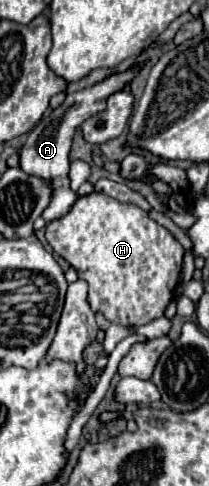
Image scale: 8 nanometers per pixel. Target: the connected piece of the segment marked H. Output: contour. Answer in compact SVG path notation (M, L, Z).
M100 192L80 196L66 216L46 224L46 240L52 250L78 272L78 278L88 282L90 308L94 312L102 312L114 324L136 326L164 316L168 304L176 296L176 288L182 282L182 244L164 226L154 222L140 206L120 202Z

